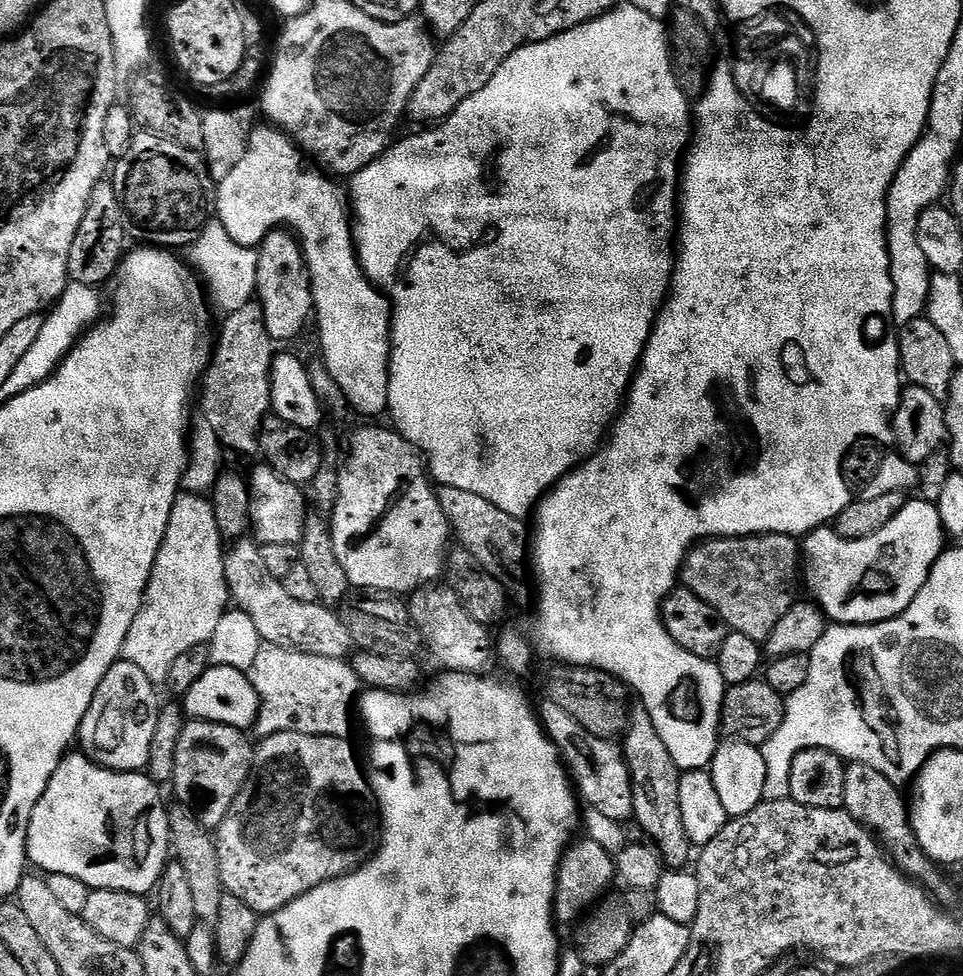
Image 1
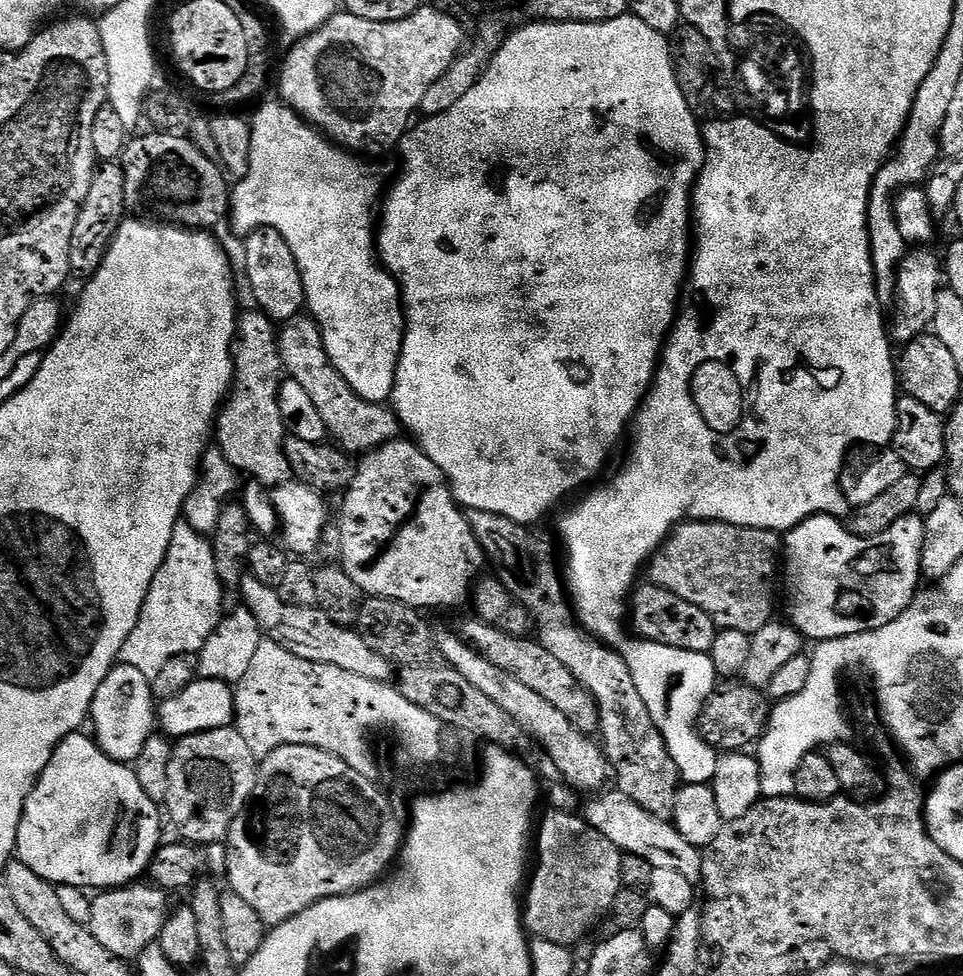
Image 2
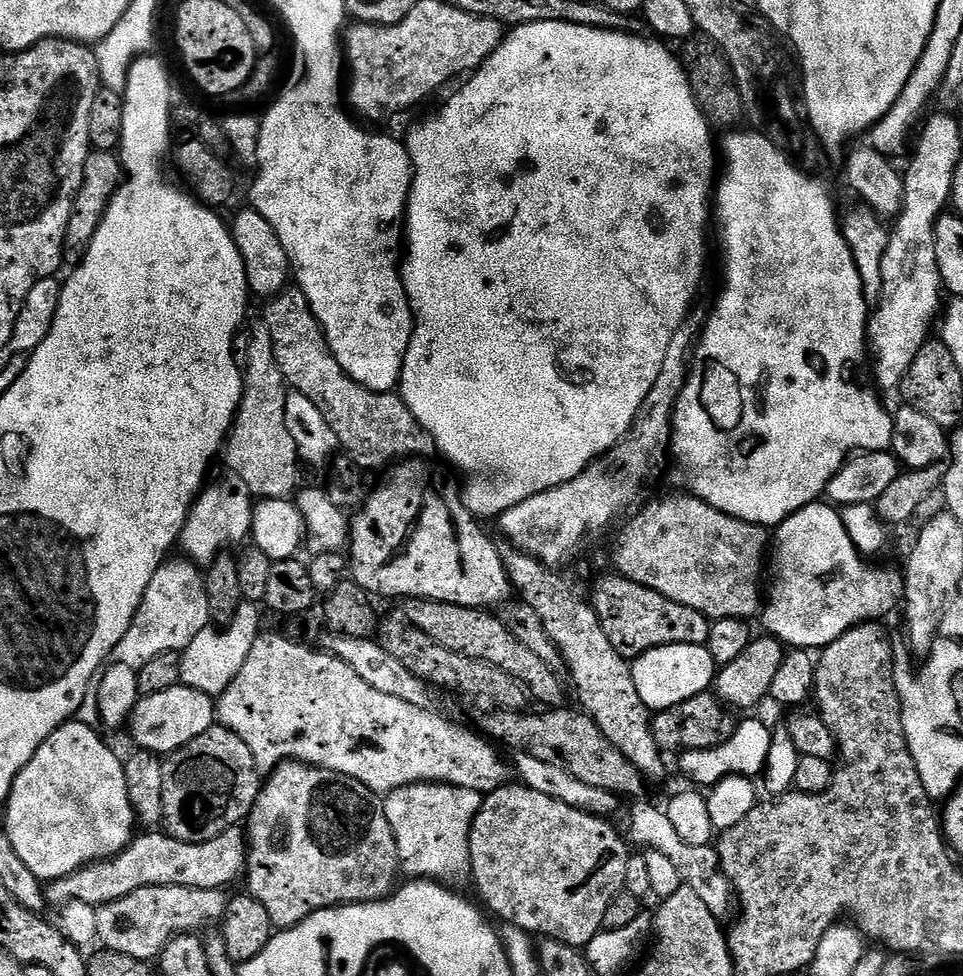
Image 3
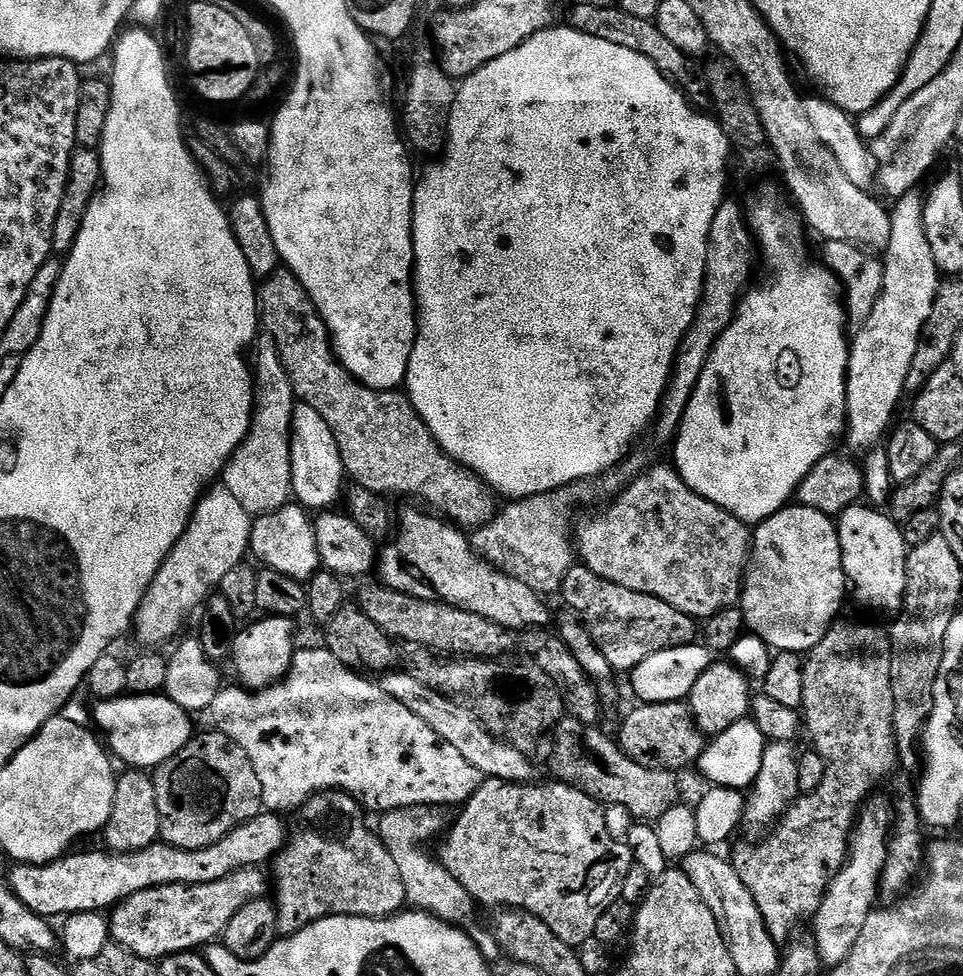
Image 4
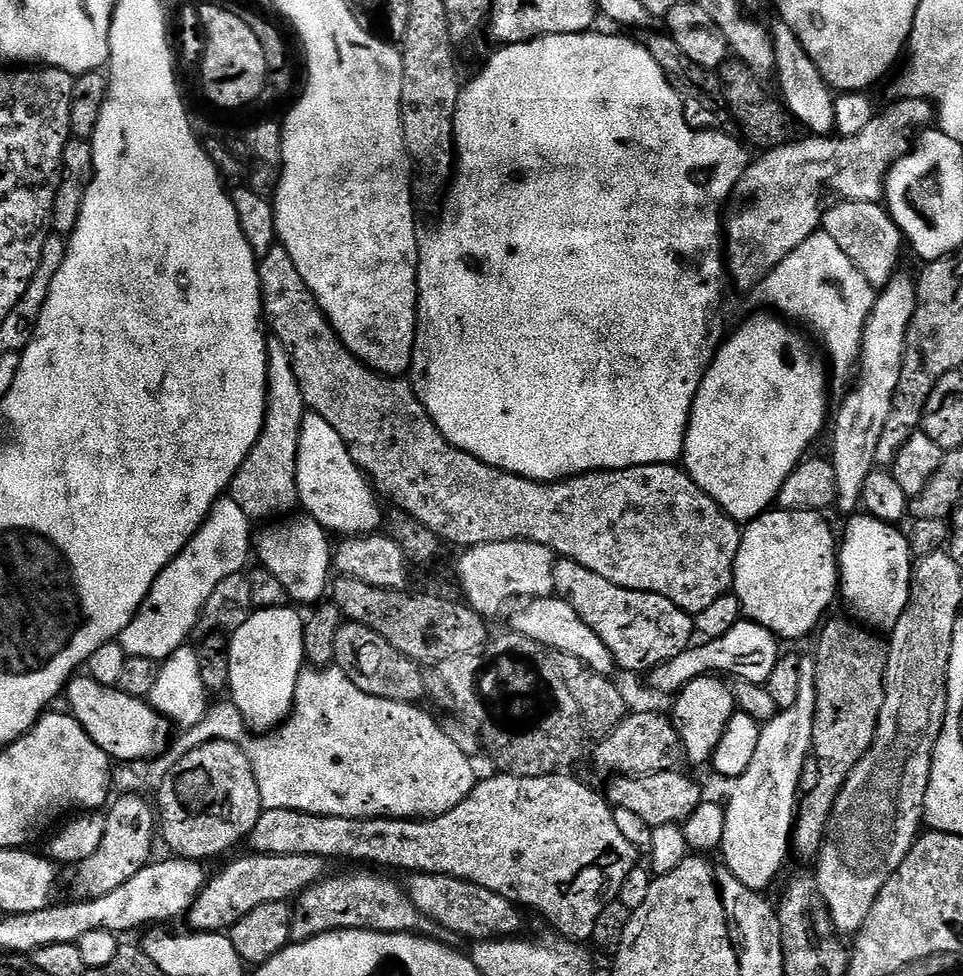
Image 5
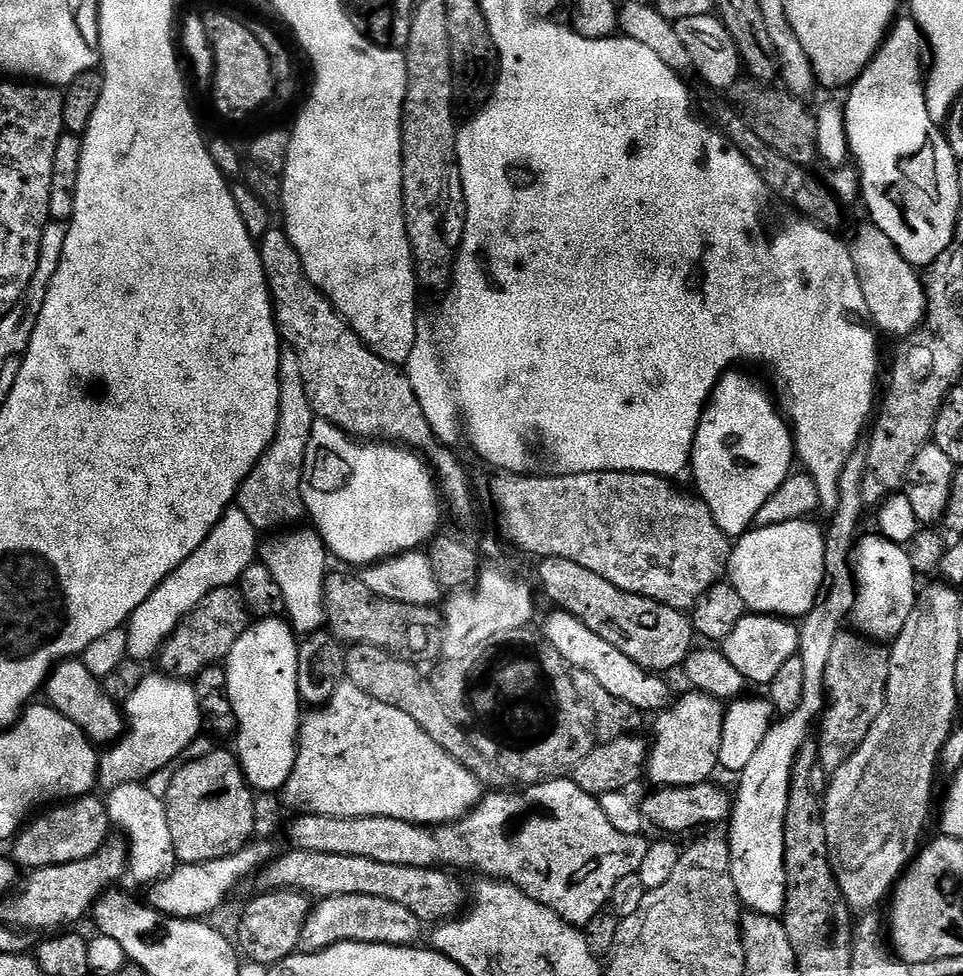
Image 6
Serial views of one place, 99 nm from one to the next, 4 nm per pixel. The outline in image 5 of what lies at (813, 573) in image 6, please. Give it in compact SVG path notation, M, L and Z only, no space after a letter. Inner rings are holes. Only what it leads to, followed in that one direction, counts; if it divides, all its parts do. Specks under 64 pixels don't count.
M769 510L743 529L734 595L740 599L741 613L747 619L770 629L781 641L800 640L815 633L829 615L828 607L838 600L838 536L824 518L818 512Z

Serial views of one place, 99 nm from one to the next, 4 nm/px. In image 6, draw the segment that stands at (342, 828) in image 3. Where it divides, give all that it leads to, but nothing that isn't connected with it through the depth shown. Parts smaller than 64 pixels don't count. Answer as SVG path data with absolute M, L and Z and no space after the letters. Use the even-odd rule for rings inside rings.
M335 896L325 900L316 900L312 905L312 911L306 918L306 924L302 926L302 938L299 951L321 952L335 944L342 942L362 942L363 944L389 944L406 948L417 943L420 936L422 922L406 906L398 906L398 902L386 902L382 898L370 898L369 896Z

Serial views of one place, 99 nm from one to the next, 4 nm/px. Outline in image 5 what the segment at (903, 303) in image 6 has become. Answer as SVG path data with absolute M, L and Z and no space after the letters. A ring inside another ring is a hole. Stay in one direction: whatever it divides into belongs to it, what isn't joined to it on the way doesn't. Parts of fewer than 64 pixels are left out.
M840 202L837 205L837 208L832 208L829 212L827 209L823 213L822 230L826 234L830 234L830 238L834 238L834 242L838 242L838 246L846 254L846 258L850 258L850 262L854 262L854 266L858 266L858 270L862 270L866 282L870 282L873 289L885 289L893 282L894 277L897 275L897 273L895 274L896 267L900 264L900 244L902 248L900 227L889 216L887 207L880 204Z

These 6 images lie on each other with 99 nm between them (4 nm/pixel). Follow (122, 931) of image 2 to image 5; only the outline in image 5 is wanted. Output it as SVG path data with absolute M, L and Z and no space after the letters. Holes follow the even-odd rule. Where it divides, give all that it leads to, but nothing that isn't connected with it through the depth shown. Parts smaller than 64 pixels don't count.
M249 851L247 855L238 857L233 864L225 866L224 872L205 883L186 913L187 927L191 931L223 933L231 930L238 918L246 918L246 914L257 906L266 906L266 902L295 901L307 888L321 883L326 876L326 862L321 856L262 854L254 851Z

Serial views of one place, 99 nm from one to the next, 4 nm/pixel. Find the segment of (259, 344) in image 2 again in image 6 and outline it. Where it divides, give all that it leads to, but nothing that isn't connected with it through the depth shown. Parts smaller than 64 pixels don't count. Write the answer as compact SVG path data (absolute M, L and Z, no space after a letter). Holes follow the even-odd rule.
M281 347L280 409L276 433L266 454L258 458L254 470L250 470L250 474L242 482L234 501L235 507L240 508L242 514L246 514L246 518L250 518L250 522L261 533L284 530L289 526L299 525L301 523L299 520L305 519L306 446L310 446L310 434L317 419L316 413L310 406L310 398L306 394L306 382L302 382L302 366L298 366L298 354L294 354L292 348Z

